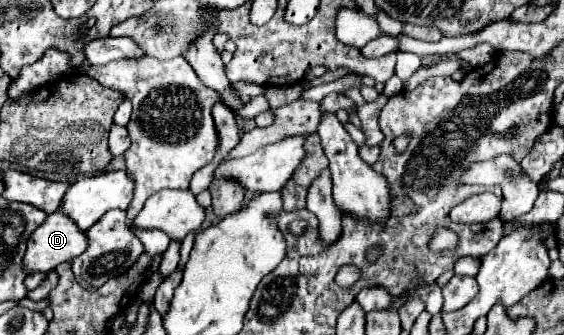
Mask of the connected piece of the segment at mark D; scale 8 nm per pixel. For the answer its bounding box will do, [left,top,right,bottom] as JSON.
[23,210,87,274]

